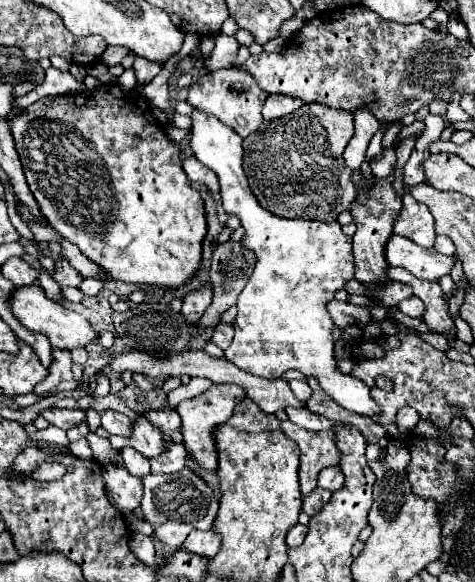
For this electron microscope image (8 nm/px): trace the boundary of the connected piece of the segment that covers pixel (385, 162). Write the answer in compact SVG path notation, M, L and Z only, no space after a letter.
M393 146L383 147L383 157L370 164L373 176L377 178L384 178L389 176L394 171L394 165L396 165L396 152Z

